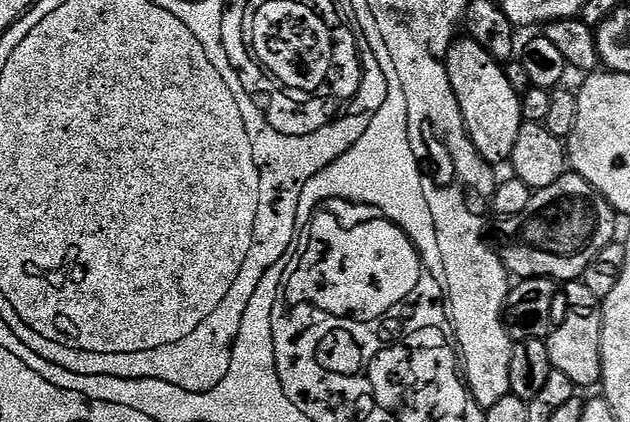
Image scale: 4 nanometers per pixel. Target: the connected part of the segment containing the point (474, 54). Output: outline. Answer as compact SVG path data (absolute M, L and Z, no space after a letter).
M463 39L453 42L446 57L450 86L458 98L465 128L478 154L489 164L499 166L503 160L504 163L511 161L514 142L518 142L522 96L510 86L510 78L501 61L495 60L478 42Z

